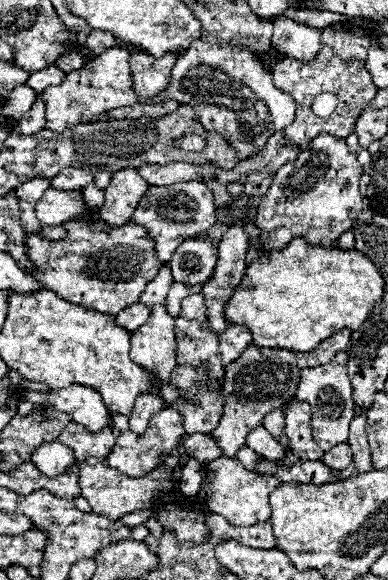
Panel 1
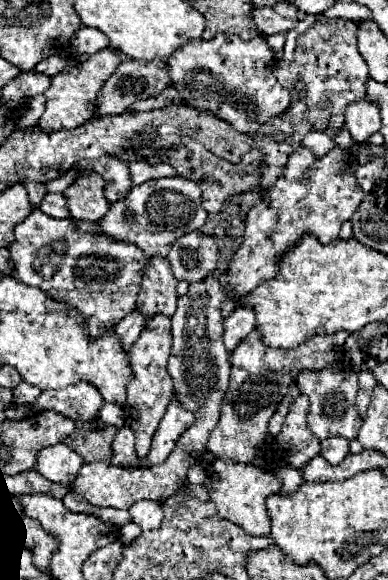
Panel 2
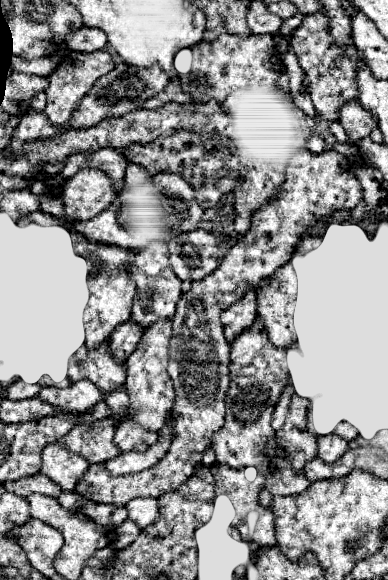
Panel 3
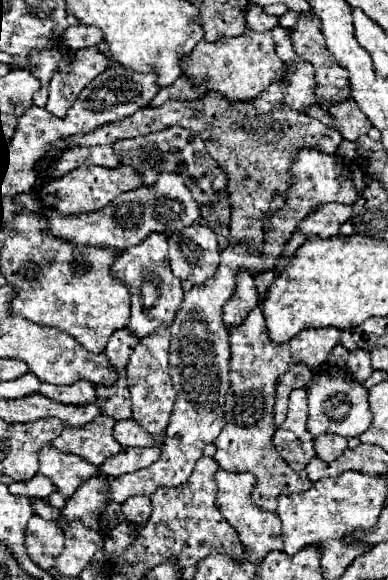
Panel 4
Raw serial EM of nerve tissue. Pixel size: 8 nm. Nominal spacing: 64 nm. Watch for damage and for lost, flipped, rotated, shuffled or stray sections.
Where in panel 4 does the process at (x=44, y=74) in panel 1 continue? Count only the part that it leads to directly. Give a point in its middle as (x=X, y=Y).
(x=15, y=91)

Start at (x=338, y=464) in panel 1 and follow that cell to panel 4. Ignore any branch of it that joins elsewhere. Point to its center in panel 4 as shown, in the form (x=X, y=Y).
(x=329, y=447)

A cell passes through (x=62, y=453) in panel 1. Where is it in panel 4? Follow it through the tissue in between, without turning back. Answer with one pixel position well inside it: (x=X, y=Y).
(x=67, y=471)

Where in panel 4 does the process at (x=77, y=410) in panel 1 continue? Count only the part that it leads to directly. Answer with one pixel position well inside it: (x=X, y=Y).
(x=81, y=393)

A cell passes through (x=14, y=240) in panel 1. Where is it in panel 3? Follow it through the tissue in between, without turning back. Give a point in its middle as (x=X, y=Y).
(x=13, y=205)

